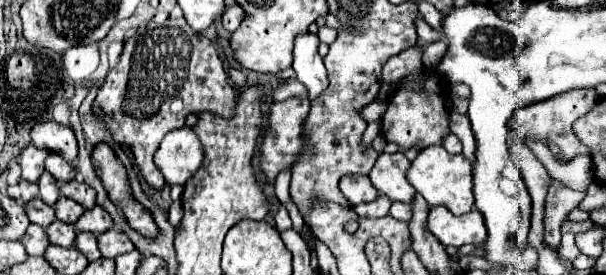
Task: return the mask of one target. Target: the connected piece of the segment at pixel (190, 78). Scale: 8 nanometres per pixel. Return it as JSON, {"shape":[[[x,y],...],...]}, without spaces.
{"shape":[[[170,17],[164,25],[148,23],[142,33],[130,35],[124,41],[124,51],[120,55],[120,61],[114,69],[110,69],[104,85],[98,89],[98,95],[94,99],[92,113],[102,119],[106,129],[114,135],[114,141],[120,141],[122,147],[130,149],[136,167],[140,169],[140,175],[146,179],[146,183],[152,189],[162,189],[164,179],[160,177],[158,169],[154,167],[154,153],[164,139],[166,133],[184,127],[184,119],[190,113],[196,113],[200,109],[212,109],[214,113],[220,113],[224,117],[232,115],[232,105],[236,103],[236,89],[230,85],[229,76],[222,61],[216,53],[216,47],[212,41],[200,33],[196,33],[184,17]]]}

